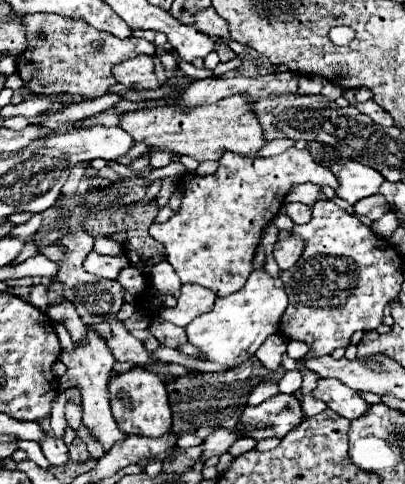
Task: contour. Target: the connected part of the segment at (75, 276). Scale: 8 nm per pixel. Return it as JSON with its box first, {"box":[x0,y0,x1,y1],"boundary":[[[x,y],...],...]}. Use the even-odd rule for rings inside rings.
{"box":[56,230,124,324],"boundary":[[[80,230],[80,232],[74,232],[74,234],[62,236],[58,242],[66,248],[66,258],[60,262],[62,268],[56,276],[56,280],[64,284],[66,296],[70,296],[70,290],[72,290],[72,300],[76,304],[76,310],[78,310],[82,322],[84,324],[100,324],[100,320],[114,320],[120,306],[124,304],[124,288],[116,280],[106,280],[106,278],[88,274],[82,266],[86,254],[92,250],[94,236],[86,230]]]}

